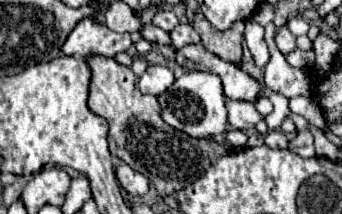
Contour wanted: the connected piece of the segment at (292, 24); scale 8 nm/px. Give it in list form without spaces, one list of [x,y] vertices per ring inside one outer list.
[[[293,17],[293,19],[289,19],[287,21],[287,29],[295,35],[295,37],[299,37],[299,35],[307,35],[307,31],[309,31],[309,23],[303,19],[303,17]]]

